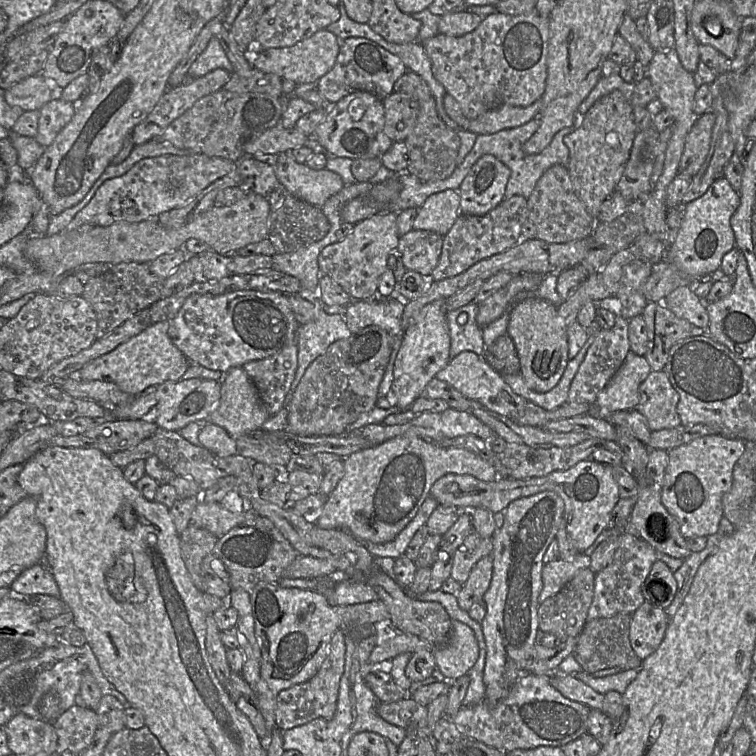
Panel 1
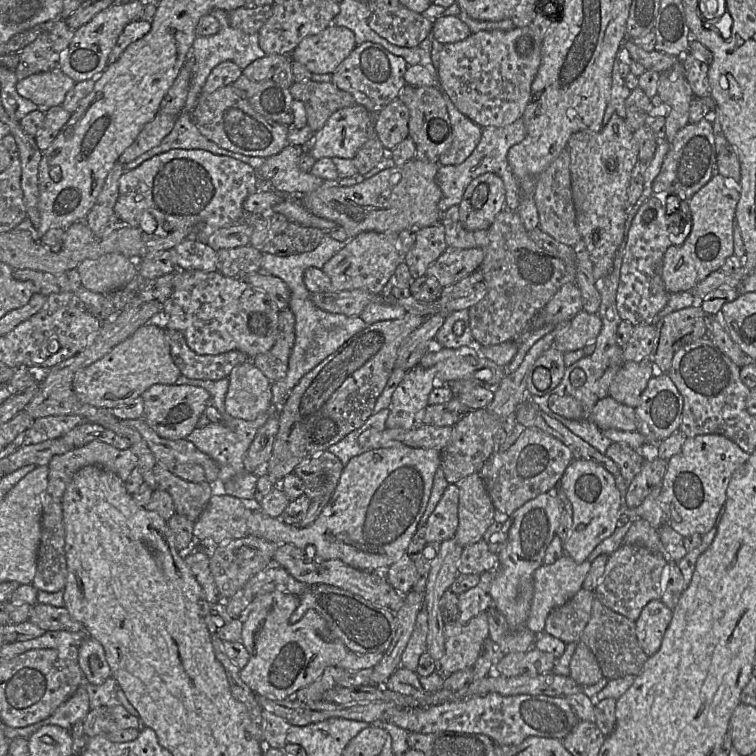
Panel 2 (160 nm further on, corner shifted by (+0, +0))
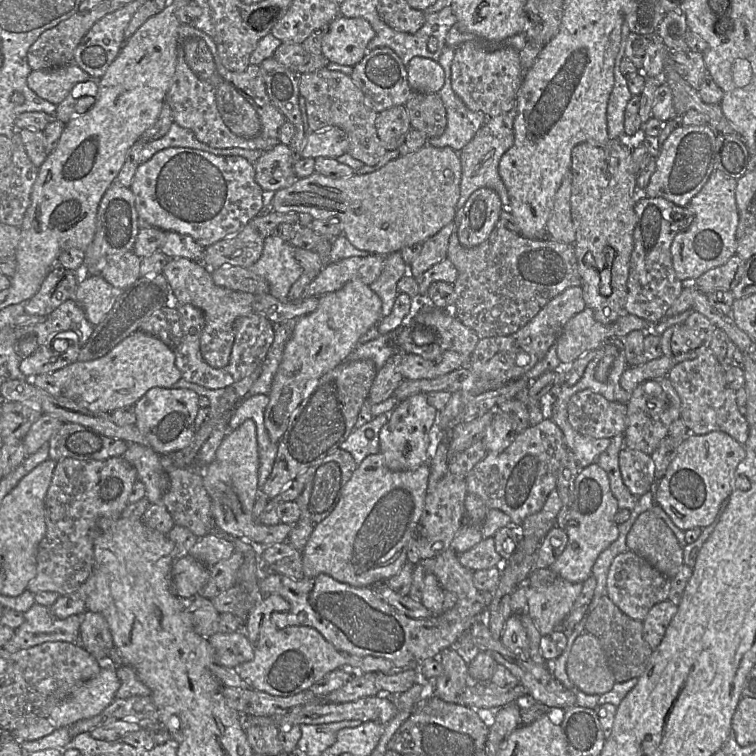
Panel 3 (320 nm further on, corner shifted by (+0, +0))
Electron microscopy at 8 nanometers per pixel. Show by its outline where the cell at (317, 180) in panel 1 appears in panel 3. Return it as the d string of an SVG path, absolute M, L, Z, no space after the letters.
M281 142L271 150L264 151L254 167L255 180L267 195L287 188L298 180L290 148Z

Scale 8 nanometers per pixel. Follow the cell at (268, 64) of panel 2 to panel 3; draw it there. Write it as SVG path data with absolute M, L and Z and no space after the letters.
M282 43L273 58L285 67L301 74L314 72L331 63L323 54L308 53L302 44Z

